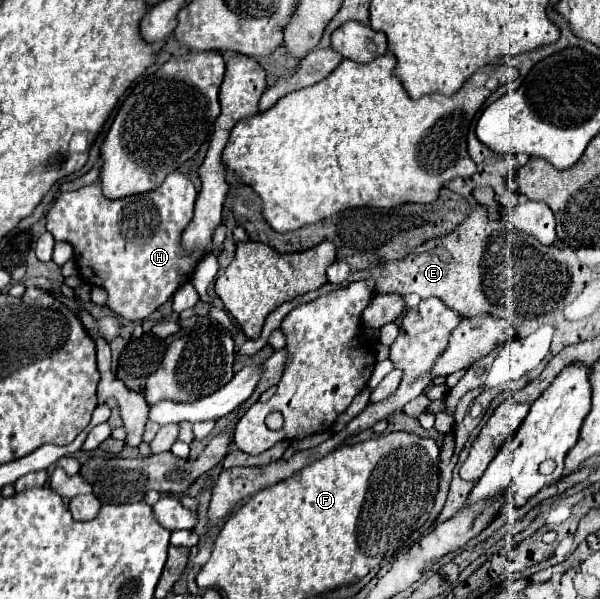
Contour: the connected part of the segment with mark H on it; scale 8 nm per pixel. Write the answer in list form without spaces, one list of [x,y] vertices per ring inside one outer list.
[[[178,169],[168,173],[164,183],[148,193],[122,197],[122,199],[106,199],[102,193],[100,181],[86,185],[78,191],[62,193],[58,201],[46,215],[46,229],[54,235],[56,241],[68,241],[74,247],[74,261],[78,265],[80,277],[90,285],[104,287],[108,291],[108,307],[122,319],[134,321],[144,319],[154,313],[168,297],[192,279],[194,267],[198,263],[200,253],[194,251],[186,255],[180,247],[180,235],[184,227],[190,223],[196,201],[196,187],[188,177],[184,177]]]

